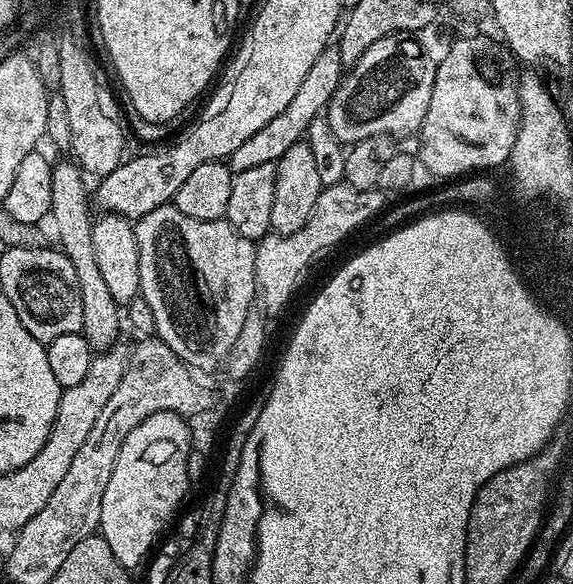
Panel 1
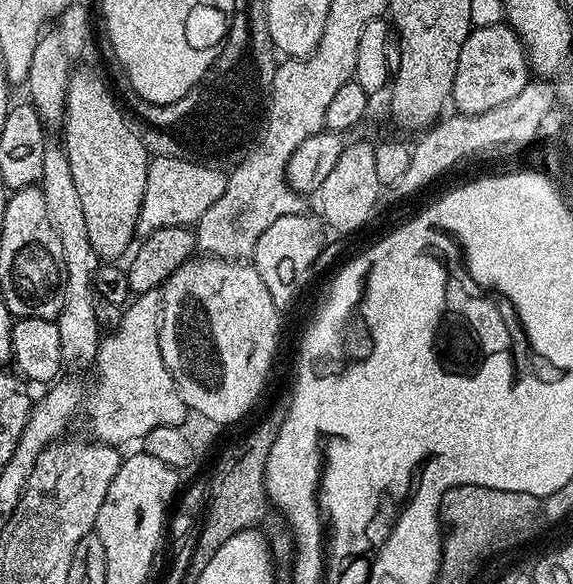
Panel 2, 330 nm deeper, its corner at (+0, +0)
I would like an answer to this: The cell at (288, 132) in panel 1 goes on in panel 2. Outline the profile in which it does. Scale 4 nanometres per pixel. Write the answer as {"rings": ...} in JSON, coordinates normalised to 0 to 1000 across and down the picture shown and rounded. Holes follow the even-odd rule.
{"rings":[[[274,265],[258,284],[255,332],[248,339],[248,360],[237,382],[239,399],[246,406],[255,406],[269,394],[290,387],[340,385],[353,373],[353,366],[360,366],[360,360],[366,353],[373,353],[373,346],[380,346],[380,339],[387,339],[396,317],[398,301],[375,284],[365,284],[339,274],[312,274],[307,267]]]}

